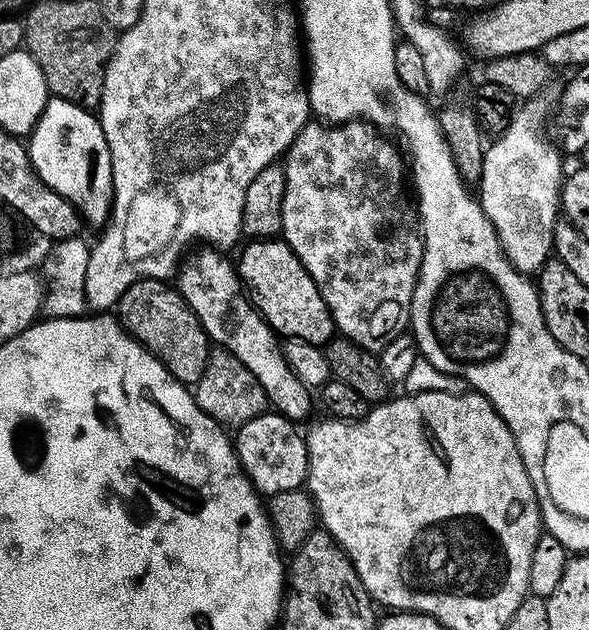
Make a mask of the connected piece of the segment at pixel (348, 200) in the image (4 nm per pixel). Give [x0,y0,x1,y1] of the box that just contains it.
[280,122,424,354]

